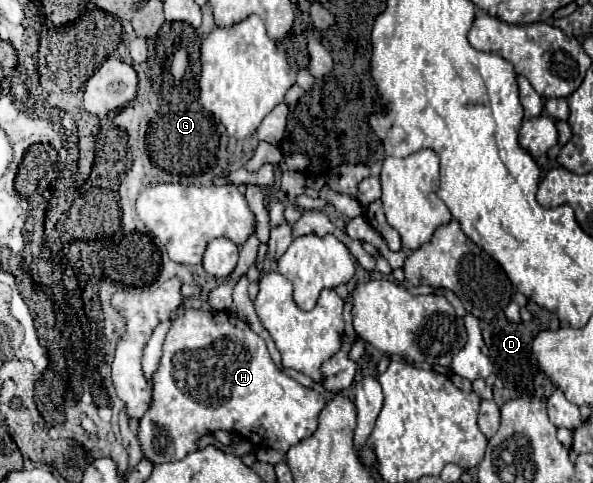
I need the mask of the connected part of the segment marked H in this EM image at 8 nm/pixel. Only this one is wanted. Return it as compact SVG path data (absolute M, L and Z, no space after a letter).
M188 308L174 318L174 324L166 334L160 366L154 374L152 404L140 420L138 436L142 452L154 464L182 460L188 452L198 448L198 438L216 430L234 430L258 448L288 452L290 446L314 434L318 428L318 414L324 404L324 396L298 384L276 368L268 354L266 342L236 314Z

